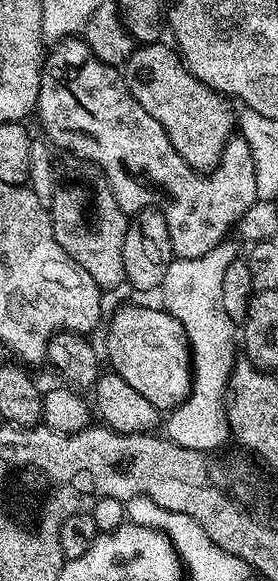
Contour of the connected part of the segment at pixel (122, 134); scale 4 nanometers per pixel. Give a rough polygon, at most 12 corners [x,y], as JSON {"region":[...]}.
{"region":[[85,39],[44,56],[36,117],[128,214],[200,258],[258,200],[246,139],[197,172]]}

